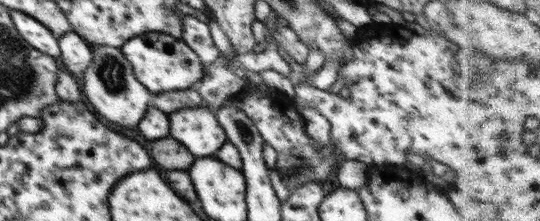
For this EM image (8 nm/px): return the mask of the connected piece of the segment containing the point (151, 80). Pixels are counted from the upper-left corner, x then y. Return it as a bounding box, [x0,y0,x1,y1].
[120,32,205,94]

